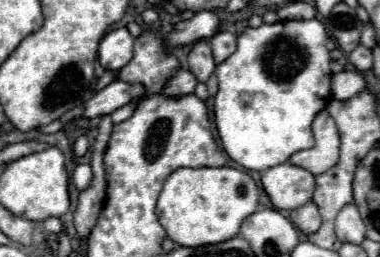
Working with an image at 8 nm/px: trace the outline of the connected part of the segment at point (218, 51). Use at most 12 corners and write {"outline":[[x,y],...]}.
{"outline":[[227,31],[211,39],[215,63],[235,53],[235,37]]}

